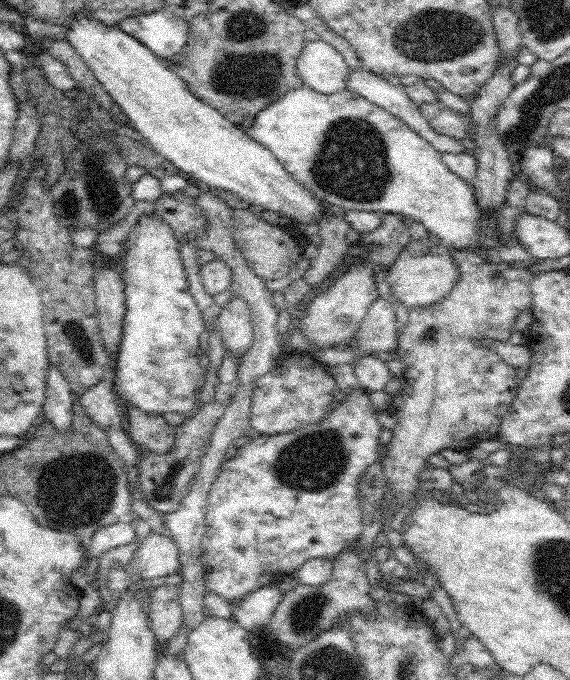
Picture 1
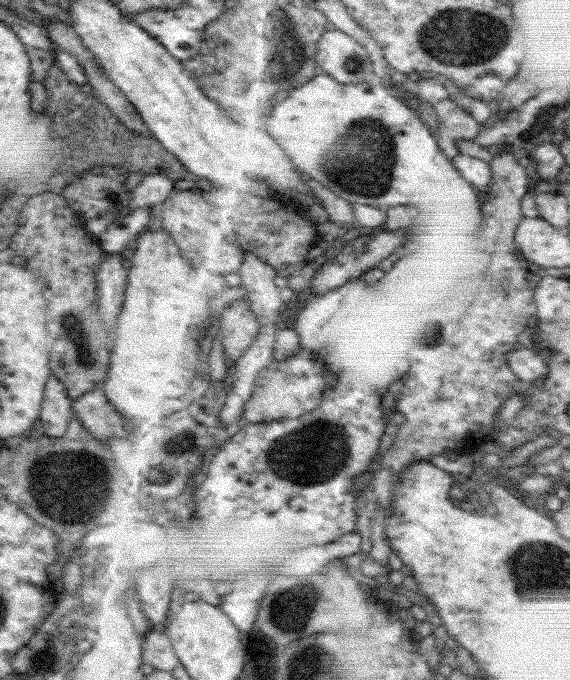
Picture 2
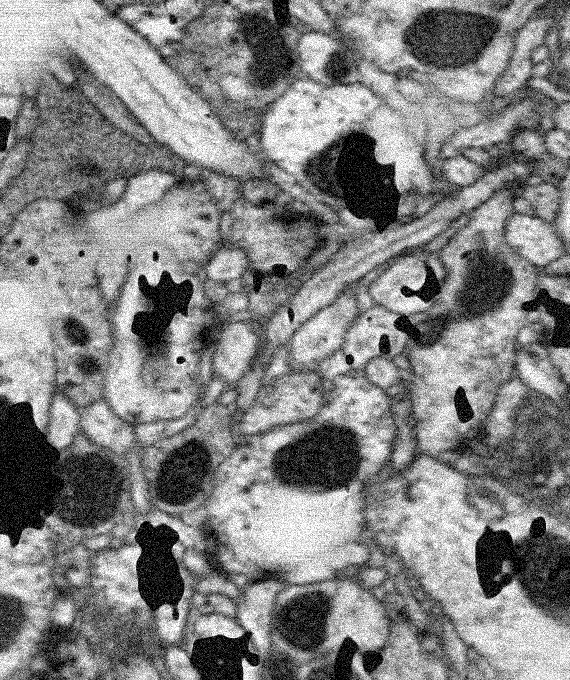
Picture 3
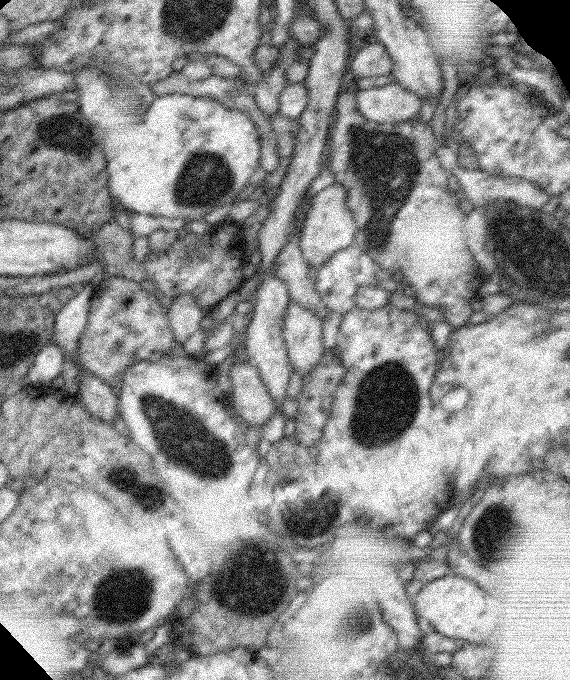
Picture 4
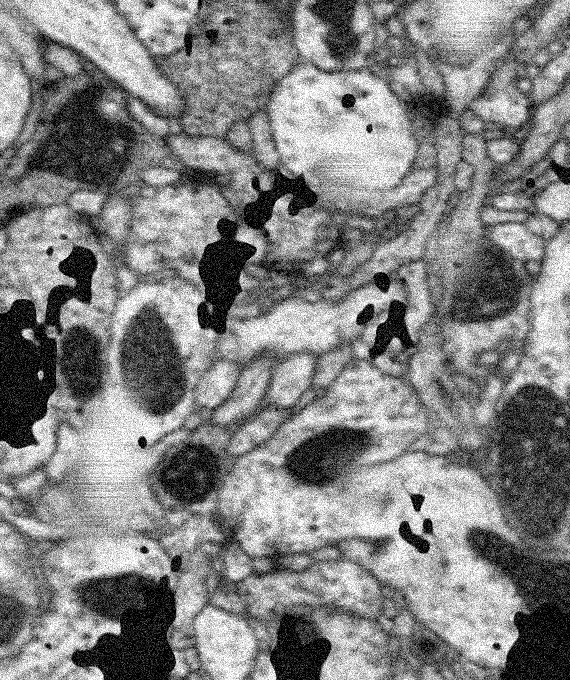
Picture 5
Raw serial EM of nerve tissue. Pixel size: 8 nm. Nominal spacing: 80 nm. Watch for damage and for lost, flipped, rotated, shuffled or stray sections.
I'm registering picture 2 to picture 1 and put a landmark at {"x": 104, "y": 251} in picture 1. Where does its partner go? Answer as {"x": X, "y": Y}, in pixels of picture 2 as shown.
{"x": 107, "y": 250}

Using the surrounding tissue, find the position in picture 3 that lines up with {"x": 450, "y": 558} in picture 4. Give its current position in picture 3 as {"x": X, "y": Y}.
{"x": 252, "y": 608}

